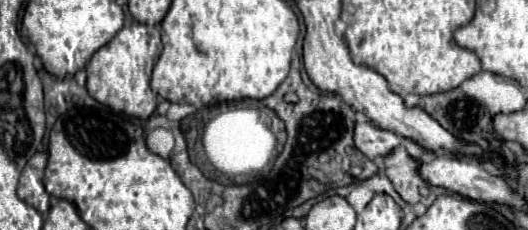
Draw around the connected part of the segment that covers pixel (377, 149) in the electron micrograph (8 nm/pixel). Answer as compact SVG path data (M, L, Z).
M355 121L353 141L355 141L355 147L369 159L385 157L401 143L401 139L395 133L385 131L369 121Z

